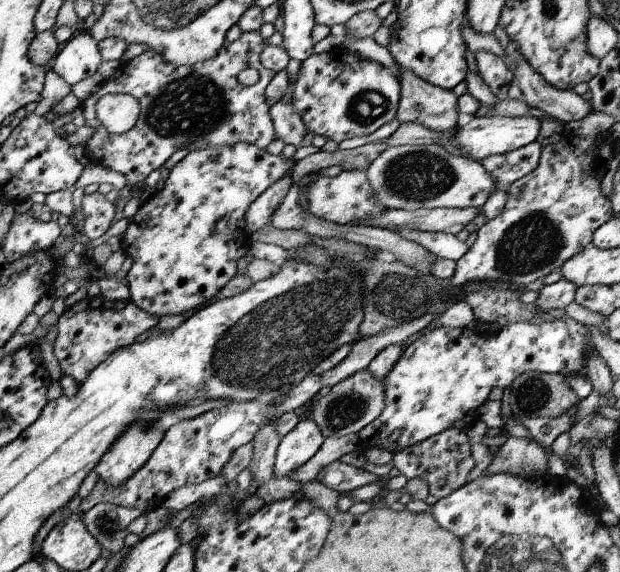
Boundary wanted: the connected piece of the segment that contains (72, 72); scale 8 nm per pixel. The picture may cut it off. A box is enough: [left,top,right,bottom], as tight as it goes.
[52,33,102,86]

